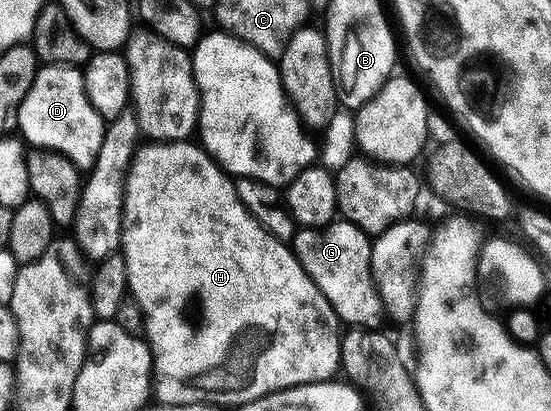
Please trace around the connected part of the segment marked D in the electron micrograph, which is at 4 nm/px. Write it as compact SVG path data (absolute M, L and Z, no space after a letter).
M44 64L37 67L36 77L22 98L16 123L19 135L32 148L49 148L61 152L74 166L87 170L94 166L98 150L102 146L106 121L90 106L84 89L84 73L70 64Z

